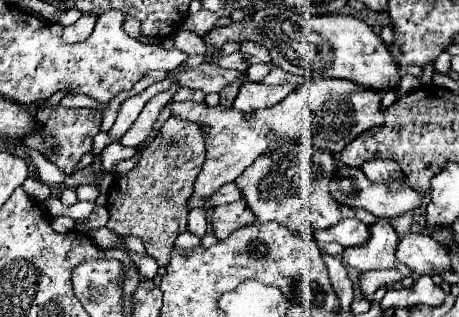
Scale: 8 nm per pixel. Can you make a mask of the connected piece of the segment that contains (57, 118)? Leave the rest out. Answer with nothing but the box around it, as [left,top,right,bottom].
[36,106,102,176]

